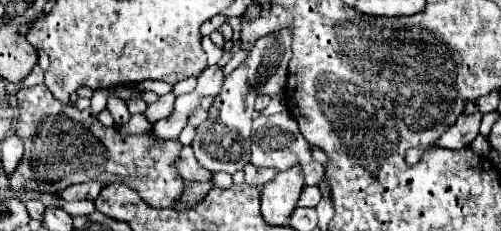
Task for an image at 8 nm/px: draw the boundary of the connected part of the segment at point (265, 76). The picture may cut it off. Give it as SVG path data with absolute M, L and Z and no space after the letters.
M288 30L270 34L256 42L252 54L224 80L222 94L216 96L208 120L198 126L196 138L192 142L196 160L212 172L234 174L248 164L248 148L252 144L252 114L254 100L258 94L282 94L286 90L288 60L292 34Z

